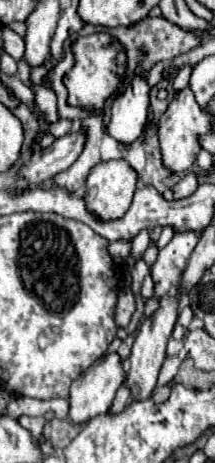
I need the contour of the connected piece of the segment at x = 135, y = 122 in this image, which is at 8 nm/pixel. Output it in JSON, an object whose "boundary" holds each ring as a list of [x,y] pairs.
{"boundary":[[[137,71],[133,83],[117,95],[111,107],[111,121],[107,135],[123,145],[131,145],[145,129],[149,109],[149,87],[141,71]]]}

